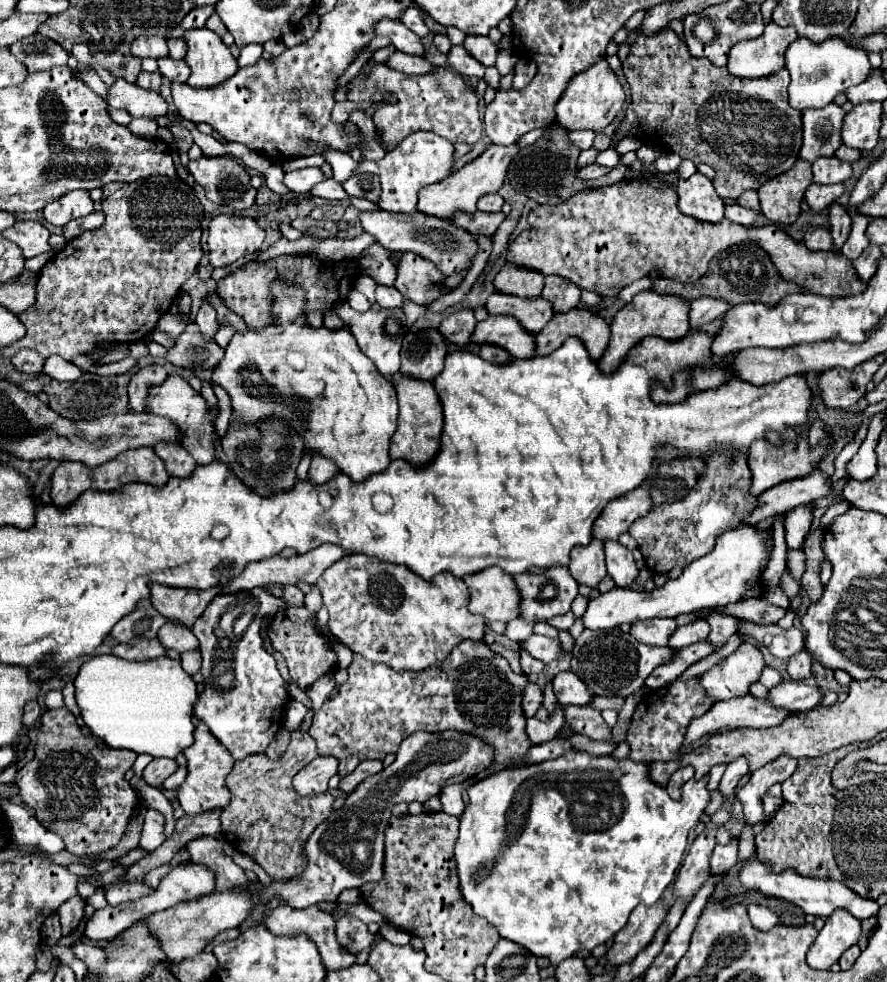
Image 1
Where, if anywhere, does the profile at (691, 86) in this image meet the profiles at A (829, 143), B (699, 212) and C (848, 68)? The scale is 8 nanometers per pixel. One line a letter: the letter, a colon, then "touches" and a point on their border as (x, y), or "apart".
A: touches (801, 135)
B: touches (716, 190)
C: touches (787, 91)

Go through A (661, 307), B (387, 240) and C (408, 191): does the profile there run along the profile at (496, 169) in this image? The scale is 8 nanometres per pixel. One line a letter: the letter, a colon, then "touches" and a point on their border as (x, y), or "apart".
A: apart
B: touches (433, 216)
C: touches (429, 185)

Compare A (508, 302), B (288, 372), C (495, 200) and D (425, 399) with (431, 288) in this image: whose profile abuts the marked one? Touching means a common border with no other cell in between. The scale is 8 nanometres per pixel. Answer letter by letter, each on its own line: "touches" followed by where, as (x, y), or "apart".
A: apart
B: apart
C: apart
D: apart

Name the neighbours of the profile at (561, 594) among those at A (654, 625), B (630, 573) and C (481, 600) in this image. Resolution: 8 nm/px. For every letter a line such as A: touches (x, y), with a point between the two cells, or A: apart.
A: apart
B: apart
C: touches (519, 594)

